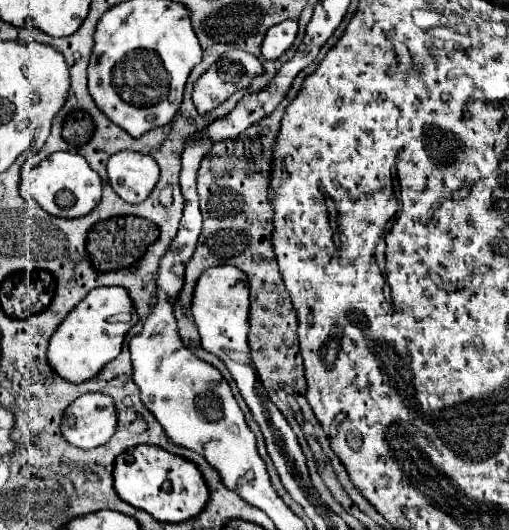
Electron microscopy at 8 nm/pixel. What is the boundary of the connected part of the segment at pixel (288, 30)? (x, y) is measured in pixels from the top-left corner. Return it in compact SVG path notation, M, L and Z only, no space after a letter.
M284 20L272 28L268 28L262 44L262 58L264 60L276 60L280 58L292 44L298 32L296 20Z

